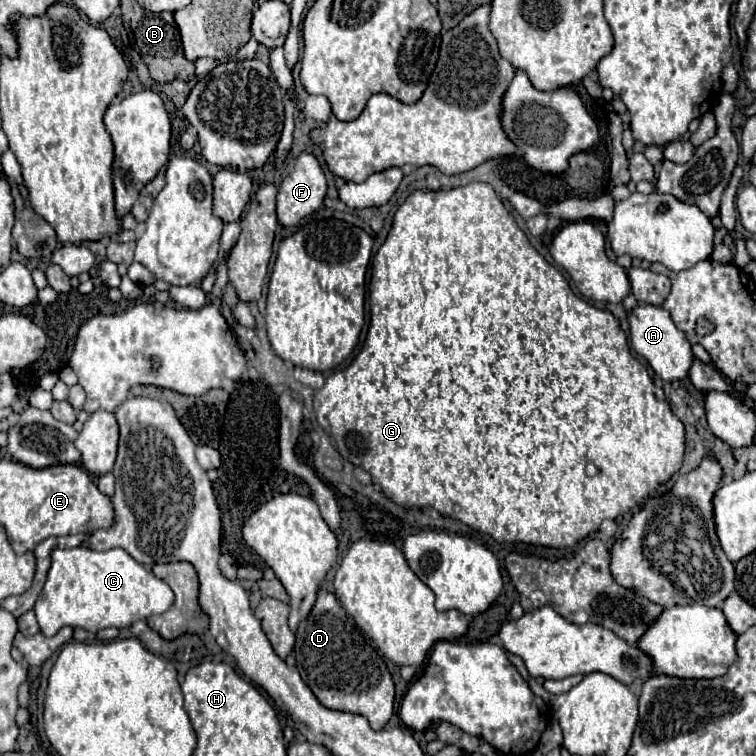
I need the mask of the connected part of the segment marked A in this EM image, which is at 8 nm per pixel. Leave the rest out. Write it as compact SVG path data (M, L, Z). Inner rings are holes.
M638 304L634 310L628 312L628 324L630 324L629 342L631 348L636 350L650 366L652 370L666 382L682 380L688 376L690 364L692 364L692 348L686 340L684 332L680 332L670 314L662 306L652 304Z

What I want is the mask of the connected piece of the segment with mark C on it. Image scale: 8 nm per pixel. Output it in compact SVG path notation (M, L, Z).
M76 546L56 548L52 552L48 578L36 600L34 612L40 632L44 636L54 636L64 626L90 632L100 632L110 626L126 628L136 620L166 612L172 602L174 592L170 586L138 564L122 548L98 552L88 546Z

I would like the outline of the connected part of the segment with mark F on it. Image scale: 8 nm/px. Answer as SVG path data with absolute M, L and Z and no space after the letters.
M300 154L294 170L282 178L276 210L278 222L286 228L298 226L298 222L314 214L326 196L326 178L320 162L312 154Z

